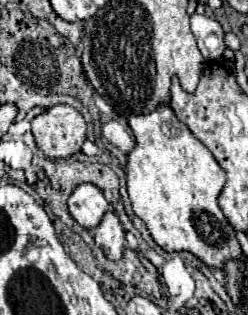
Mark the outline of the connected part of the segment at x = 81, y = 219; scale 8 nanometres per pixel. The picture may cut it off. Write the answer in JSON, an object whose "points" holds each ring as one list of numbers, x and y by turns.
{"points":[[84,182,68,198,68,208,70,208,72,218,80,226,92,230,100,224,104,212,110,208,110,204,96,184]]}

